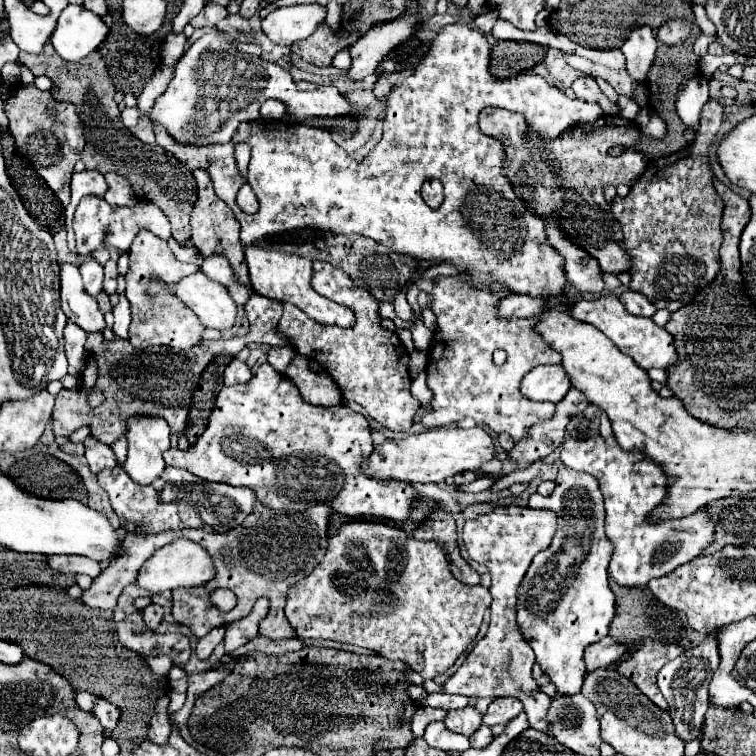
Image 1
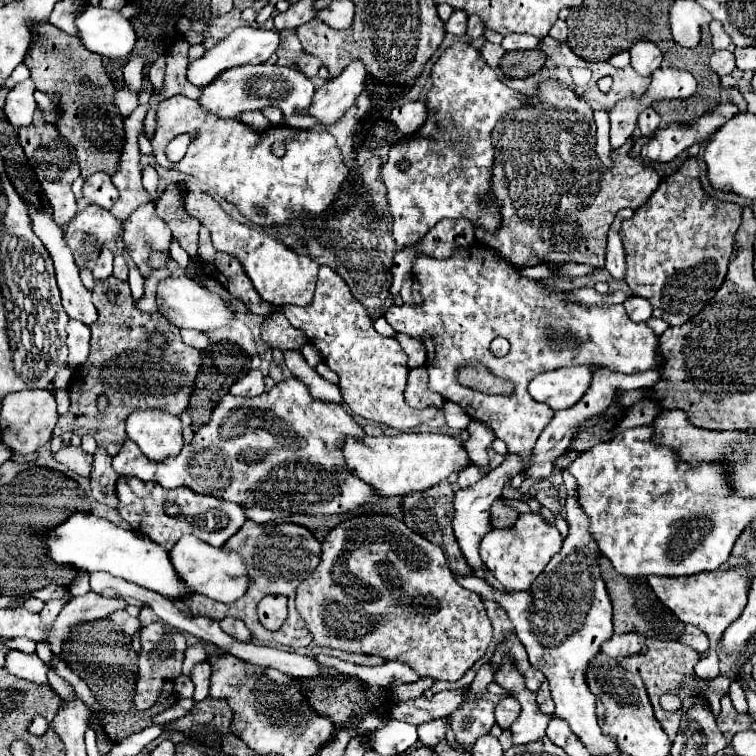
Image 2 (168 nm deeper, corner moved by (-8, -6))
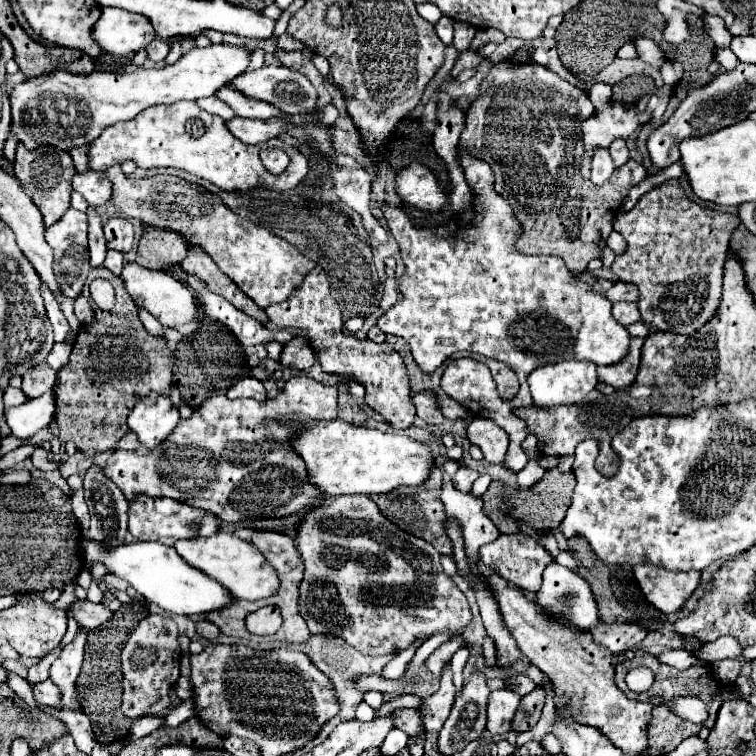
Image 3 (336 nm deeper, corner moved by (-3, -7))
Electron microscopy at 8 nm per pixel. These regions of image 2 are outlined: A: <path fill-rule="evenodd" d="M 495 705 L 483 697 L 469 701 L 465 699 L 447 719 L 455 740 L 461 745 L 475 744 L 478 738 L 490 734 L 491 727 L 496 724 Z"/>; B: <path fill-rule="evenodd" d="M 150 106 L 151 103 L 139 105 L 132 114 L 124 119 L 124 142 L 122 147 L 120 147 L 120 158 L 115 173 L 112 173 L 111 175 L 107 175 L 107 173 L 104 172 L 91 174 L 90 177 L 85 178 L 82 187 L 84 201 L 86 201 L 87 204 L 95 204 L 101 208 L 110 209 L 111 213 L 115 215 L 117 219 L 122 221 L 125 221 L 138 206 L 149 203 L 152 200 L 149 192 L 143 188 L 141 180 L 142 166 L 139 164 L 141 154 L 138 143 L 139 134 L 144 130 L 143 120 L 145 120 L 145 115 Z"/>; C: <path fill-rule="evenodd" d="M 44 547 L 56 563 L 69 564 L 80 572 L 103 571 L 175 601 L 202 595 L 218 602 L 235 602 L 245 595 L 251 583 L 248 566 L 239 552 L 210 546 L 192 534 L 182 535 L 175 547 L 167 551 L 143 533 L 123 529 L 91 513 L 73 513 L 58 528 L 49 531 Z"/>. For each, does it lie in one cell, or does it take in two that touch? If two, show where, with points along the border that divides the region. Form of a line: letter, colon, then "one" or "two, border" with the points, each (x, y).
A: one
B: two, border (110, 175), (110, 180), (118, 192), (118, 197), (110, 208)
C: two, border (170, 551), (169, 557), (173, 568), (178, 576), (196, 594)

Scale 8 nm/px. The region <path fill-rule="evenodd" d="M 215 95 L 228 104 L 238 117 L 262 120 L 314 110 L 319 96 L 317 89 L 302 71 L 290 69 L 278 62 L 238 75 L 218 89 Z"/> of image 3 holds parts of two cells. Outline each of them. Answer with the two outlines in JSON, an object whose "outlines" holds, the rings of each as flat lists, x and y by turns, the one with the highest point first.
{"outlines":[[[278,62,238,75,233,81,230,81,229,87,235,92,241,93,241,96,248,97,249,100,263,101,269,105,274,105,274,108,280,110,283,115,314,110,319,96,317,89,302,71,290,69]],[[229,84,223,85,215,95,228,104,238,117,263,120,283,116,283,113,274,108,274,105,263,101,249,100,248,97,241,96,241,93,232,90]]]}

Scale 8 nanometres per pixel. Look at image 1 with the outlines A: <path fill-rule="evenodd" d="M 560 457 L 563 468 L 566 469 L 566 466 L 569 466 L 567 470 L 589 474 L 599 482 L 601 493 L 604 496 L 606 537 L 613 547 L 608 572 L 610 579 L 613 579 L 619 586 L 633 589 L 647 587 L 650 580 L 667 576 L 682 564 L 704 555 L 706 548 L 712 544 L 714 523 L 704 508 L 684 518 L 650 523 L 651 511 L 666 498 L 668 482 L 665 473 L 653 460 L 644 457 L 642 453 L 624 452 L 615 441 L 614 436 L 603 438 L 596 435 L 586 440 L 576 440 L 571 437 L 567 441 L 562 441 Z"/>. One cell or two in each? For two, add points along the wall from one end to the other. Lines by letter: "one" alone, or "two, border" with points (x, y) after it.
A: one

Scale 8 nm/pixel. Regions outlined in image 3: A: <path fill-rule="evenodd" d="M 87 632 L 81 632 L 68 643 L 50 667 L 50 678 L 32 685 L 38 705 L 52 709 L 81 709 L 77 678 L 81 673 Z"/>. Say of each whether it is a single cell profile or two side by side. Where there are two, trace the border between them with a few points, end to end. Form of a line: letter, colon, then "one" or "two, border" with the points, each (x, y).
A: two, border (49, 679), (54, 683), (59, 692), (59, 708)

